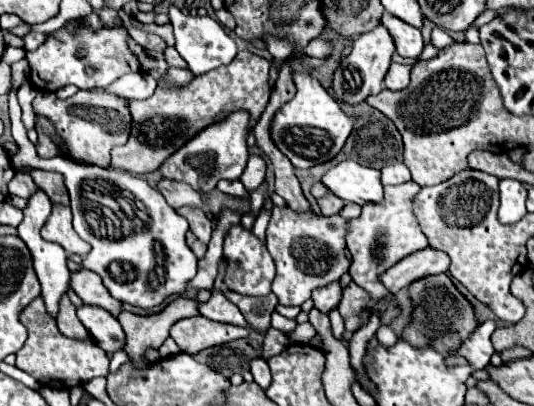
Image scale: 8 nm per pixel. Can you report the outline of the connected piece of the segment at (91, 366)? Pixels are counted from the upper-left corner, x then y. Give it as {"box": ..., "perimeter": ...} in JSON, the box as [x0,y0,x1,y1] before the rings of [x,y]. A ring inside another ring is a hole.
{"box":[16,297,108,389],"perimeter":[[[42,297],[34,299],[24,311],[22,311],[22,323],[28,329],[28,339],[24,347],[16,353],[16,367],[26,371],[28,375],[36,377],[40,385],[48,387],[64,387],[72,389],[78,385],[84,385],[86,381],[94,377],[106,377],[108,375],[108,357],[106,353],[94,345],[92,341],[70,341],[64,337],[56,321],[46,313],[46,307],[42,305]]]}

